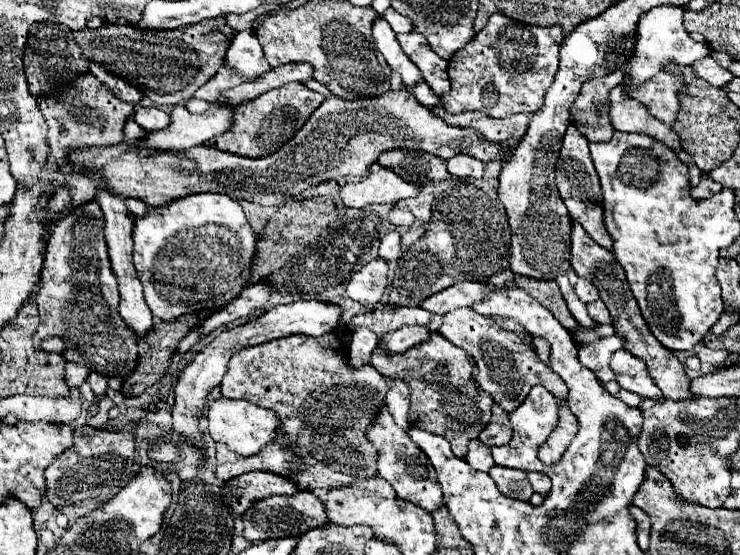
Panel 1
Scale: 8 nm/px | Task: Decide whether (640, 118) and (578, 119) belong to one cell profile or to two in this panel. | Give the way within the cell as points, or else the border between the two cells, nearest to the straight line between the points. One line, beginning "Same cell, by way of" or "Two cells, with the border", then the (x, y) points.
Two cells, with the border (616, 130), (613, 127), (612, 122), (610, 122), (609, 117), (610, 92), (615, 87), (617, 87), (617, 85), (624, 84)

